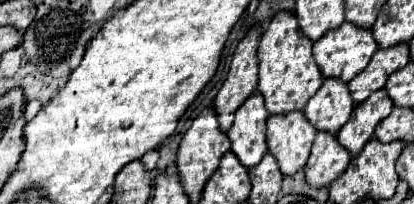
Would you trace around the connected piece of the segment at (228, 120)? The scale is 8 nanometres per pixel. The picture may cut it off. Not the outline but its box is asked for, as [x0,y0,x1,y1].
[214,28,260,132]

